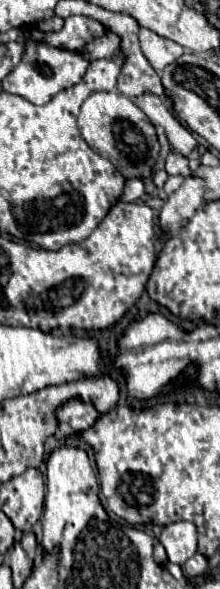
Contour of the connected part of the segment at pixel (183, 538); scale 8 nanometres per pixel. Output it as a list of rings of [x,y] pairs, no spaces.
[[[174,522],[163,527],[160,544],[164,546],[169,562],[182,566],[198,550],[196,526],[192,522]]]

